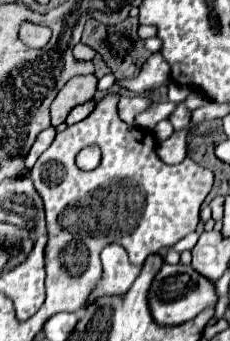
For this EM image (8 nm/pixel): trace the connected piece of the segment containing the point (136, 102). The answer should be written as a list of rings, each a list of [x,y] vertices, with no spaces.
[[[123,96],[123,98],[119,100],[119,116],[121,116],[121,120],[133,124],[133,122],[135,122],[135,116],[141,114],[143,110],[147,110],[151,104],[153,104],[153,102],[151,102],[151,98],[147,98],[147,96],[131,96],[131,98],[129,98],[129,96]]]

